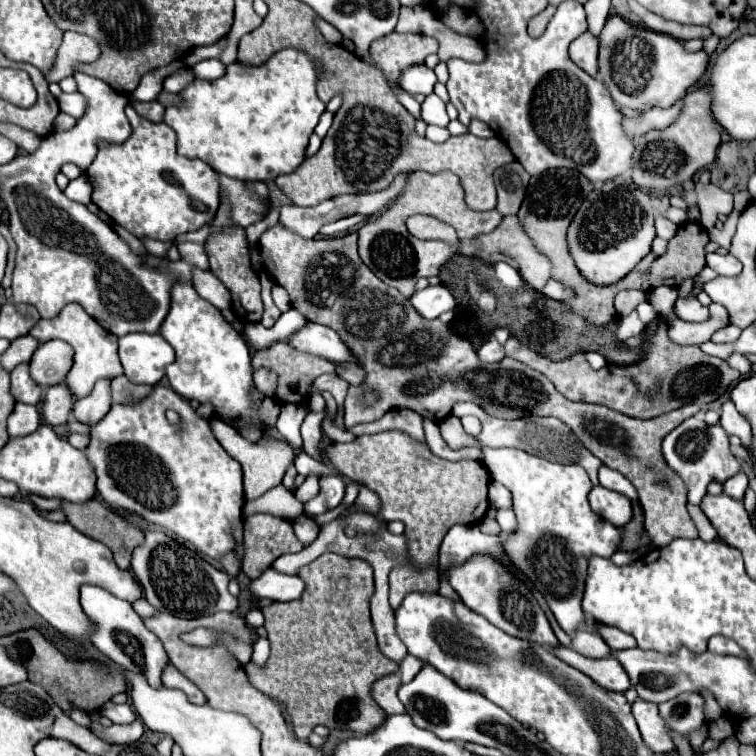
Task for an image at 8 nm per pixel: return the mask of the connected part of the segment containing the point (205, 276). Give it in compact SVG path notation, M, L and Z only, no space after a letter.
M191 271L191 279L193 279L193 287L195 287L195 291L203 297L203 299L207 299L209 303L213 303L215 307L219 307L219 309L225 309L225 307L229 307L229 293L227 293L227 289L223 287L223 283L219 281L219 279L215 279L213 275L211 275L211 271Z

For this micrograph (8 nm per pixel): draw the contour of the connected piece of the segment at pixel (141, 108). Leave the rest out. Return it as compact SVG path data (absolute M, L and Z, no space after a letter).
M129 97L129 103L131 103L131 107L135 107L135 111L137 111L141 117L145 117L145 119L149 119L149 121L155 121L155 123L161 123L161 121L163 121L165 107L163 107L159 101L141 103L141 101L133 101L133 99Z

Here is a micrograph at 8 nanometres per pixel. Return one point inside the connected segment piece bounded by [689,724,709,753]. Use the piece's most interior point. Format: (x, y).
(697, 738)

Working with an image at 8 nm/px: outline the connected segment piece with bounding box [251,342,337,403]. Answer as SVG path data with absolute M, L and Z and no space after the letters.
M278 342L275 345L259 351L253 355L253 371L265 367L277 373L277 387L273 391L273 397L279 399L281 403L305 403L309 397L309 383L313 383L313 377L323 375L323 373L335 373L337 365L333 362L312 362L312 358L308 358L308 354L294 351L286 342Z

